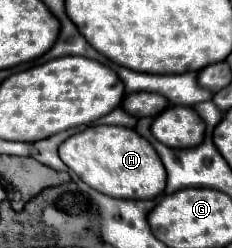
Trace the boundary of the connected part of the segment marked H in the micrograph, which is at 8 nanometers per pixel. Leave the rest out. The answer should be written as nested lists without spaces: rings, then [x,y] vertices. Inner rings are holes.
[[[89,126],[67,138],[59,146],[59,156],[85,184],[113,198],[147,200],[165,188],[165,168],[157,152],[143,136],[125,126]]]

